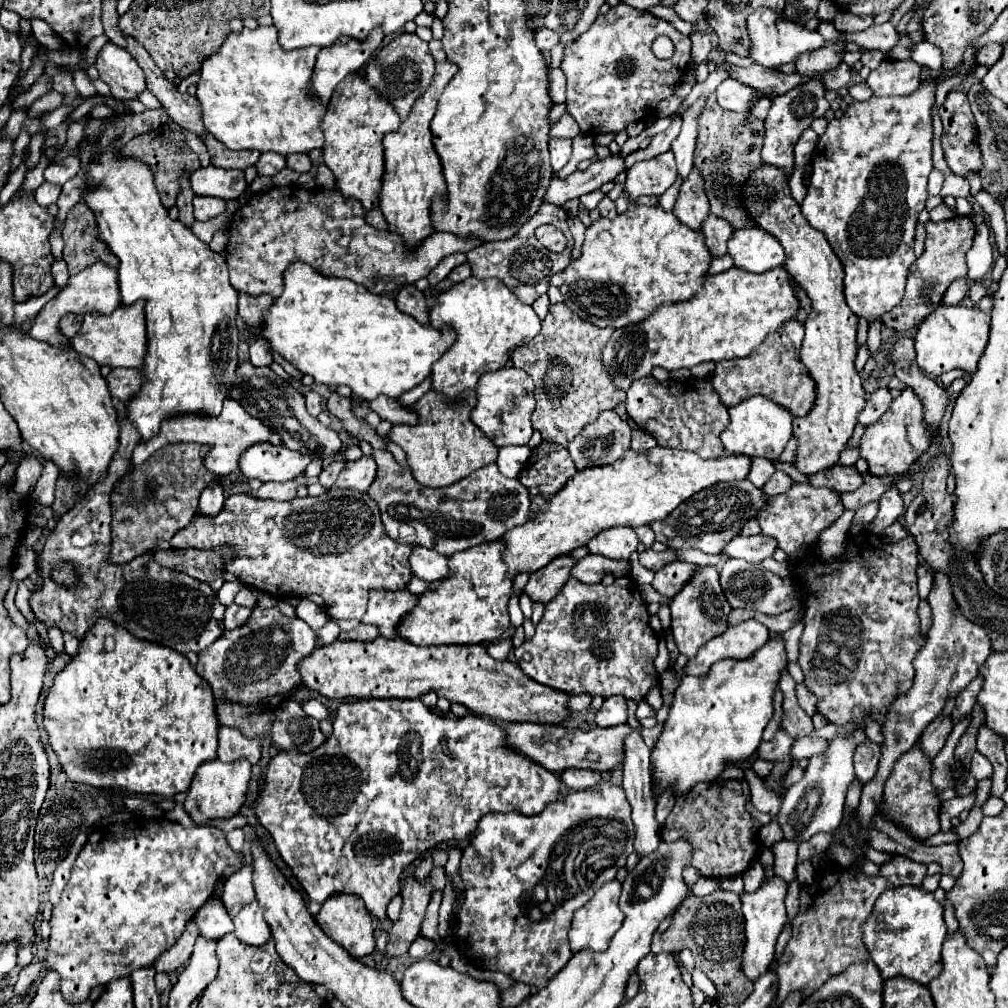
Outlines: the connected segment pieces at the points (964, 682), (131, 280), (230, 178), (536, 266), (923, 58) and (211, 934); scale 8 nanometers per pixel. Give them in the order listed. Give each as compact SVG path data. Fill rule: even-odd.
M934 572L934 584L932 584L928 602L932 606L934 624L928 632L926 646L920 650L920 654L914 660L914 668L916 668L914 686L910 688L910 692L906 692L906 696L898 696L898 700L894 700L894 706L890 706L890 714L886 716L886 722L882 726L886 744L882 746L882 758L880 758L878 772L876 772L874 780L870 780L868 784L862 786L862 798L860 798L860 806L858 806L858 822L864 828L866 828L866 824L870 824L872 816L878 812L878 804L882 802L882 788L884 788L886 778L892 772L894 762L918 742L924 728L942 712L946 700L950 696L956 696L964 686L968 686L968 682L972 678L978 676L978 668L992 654L990 638L986 636L986 632L982 632L982 628L978 628L976 624L966 620L962 616L962 612L958 610L956 600L952 596L950 580L944 572Z
M104 152L102 156L98 156L96 162L90 164L90 184L98 184L98 188L90 194L86 194L86 202L88 206L96 212L96 220L98 220L98 226L100 226L100 236L102 240L110 246L110 250L120 258L120 268L118 268L118 278L120 278L120 294L122 294L122 304L130 305L137 300L145 301L145 318L146 318L146 338L148 338L148 344L146 344L146 366L140 368L142 376L144 376L144 382L140 386L140 392L134 394L134 398L130 398L128 406L126 406L126 418L130 418L130 422L134 424L134 428L138 430L140 434L140 440L142 442L148 442L150 438L154 438L158 432L160 432L160 424L162 420L168 420L168 418L174 418L174 416L182 416L182 414L202 414L202 416L218 416L222 412L222 404L224 400L228 398L230 394L230 388L234 388L234 380L236 380L236 368L238 368L238 328L236 328L236 310L238 310L238 292L230 286L228 282L228 268L226 268L226 262L220 254L212 252L208 248L208 244L204 244L202 240L198 240L190 228L186 228L180 220L172 220L168 218L168 210L160 204L160 196L156 192L156 186L154 186L154 176L150 172L150 168L138 160L128 160L128 158L122 158L122 154L118 152ZM212 258L218 266L220 266L220 274L216 274L212 280L204 280L200 276L200 264L204 260Z
M216 166L198 168L190 178L192 190L198 196L216 196L222 200L234 200L246 192L246 180L242 170L224 170Z
M542 204L540 210L524 224L524 228L512 236L510 240L504 240L504 242L486 242L486 244L480 244L478 248L470 250L466 256L468 256L468 264L472 266L472 276L476 278L500 278L524 304L532 304L540 294L546 294L548 292L548 286L550 286L550 278L564 270L568 264L570 264L570 252L572 252L572 236L568 234L568 214L564 212L562 206L554 206L554 204ZM540 224L554 224L556 228L562 228L562 232L566 232L566 238L568 238L568 246L562 254L554 254L554 252L548 252L546 248L542 248L542 244L536 240L534 236L534 230L540 226ZM494 252L502 252L504 260L502 262L492 262L492 254Z
M922 40L922 42L918 42L918 44L912 46L912 60L918 62L918 64L930 66L936 72L942 72L942 68L944 68L940 48L934 46L934 44L930 44L930 42L926 42L926 40Z
M212 896L194 916L194 922L198 924L200 936L210 938L210 940L218 940L224 934L232 932L232 918L226 912L226 906L222 906L218 896Z

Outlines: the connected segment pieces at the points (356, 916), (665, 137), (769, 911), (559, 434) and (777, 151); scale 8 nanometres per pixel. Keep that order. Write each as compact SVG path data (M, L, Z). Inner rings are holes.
M338 894L332 896L330 900L326 900L320 908L320 912L314 916L316 922L320 924L320 928L340 946L344 946L348 950L350 956L354 958L362 958L362 956L370 956L376 948L374 942L374 928L372 928L372 916L366 914L366 908L362 904L362 898L354 896L354 894Z
M674 118L674 122L668 129L660 132L660 134L656 134L656 136L652 138L652 142L650 142L648 148L638 150L638 152L632 152L632 154L626 158L626 168L630 168L630 166L632 166L634 162L638 162L638 160L650 160L650 158L654 158L654 156L670 150L670 144L672 144L672 140L678 136L681 126L682 119Z
M774 876L772 880L762 882L758 892L742 896L742 912L744 912L744 920L746 920L746 946L742 952L740 970L752 982L756 980L756 976L766 974L774 960L774 946L786 924L786 908L784 908L786 888L788 888L788 884L782 878Z
M564 302L552 304L542 330L534 340L518 346L512 352L514 368L522 368L530 374L536 386L536 410L532 414L532 426L540 430L544 440L568 446L580 430L598 418L606 408L616 408L626 398L624 390L618 390L602 364L602 348L612 336L612 328L598 328L582 320Z
M818 78L808 80L806 84L800 84L798 88L792 88L790 92L786 92L782 96L774 96L768 116L764 120L766 140L764 140L764 148L762 148L762 160L774 164L782 172L786 172L786 176L790 176L792 168L794 168L794 146L796 146L800 134L806 128L810 128L810 122L814 118L822 118L828 108L830 108L830 104L826 100L826 88Z

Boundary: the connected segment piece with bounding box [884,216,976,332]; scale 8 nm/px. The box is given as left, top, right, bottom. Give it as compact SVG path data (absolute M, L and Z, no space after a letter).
M956 216L944 222L926 222L926 248L910 266L906 292L896 308L884 314L884 324L896 332L908 332L940 306L944 292L956 278L966 278L966 252L972 248L976 226L968 216Z

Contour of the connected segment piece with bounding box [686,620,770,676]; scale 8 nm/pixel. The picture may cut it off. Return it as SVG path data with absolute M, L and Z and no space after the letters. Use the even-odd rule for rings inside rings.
M746 620L736 626L728 626L724 634L704 644L698 650L696 658L688 660L686 674L704 676L708 668L722 658L736 658L736 660L750 658L762 644L766 644L768 638L770 638L768 628L756 620Z

